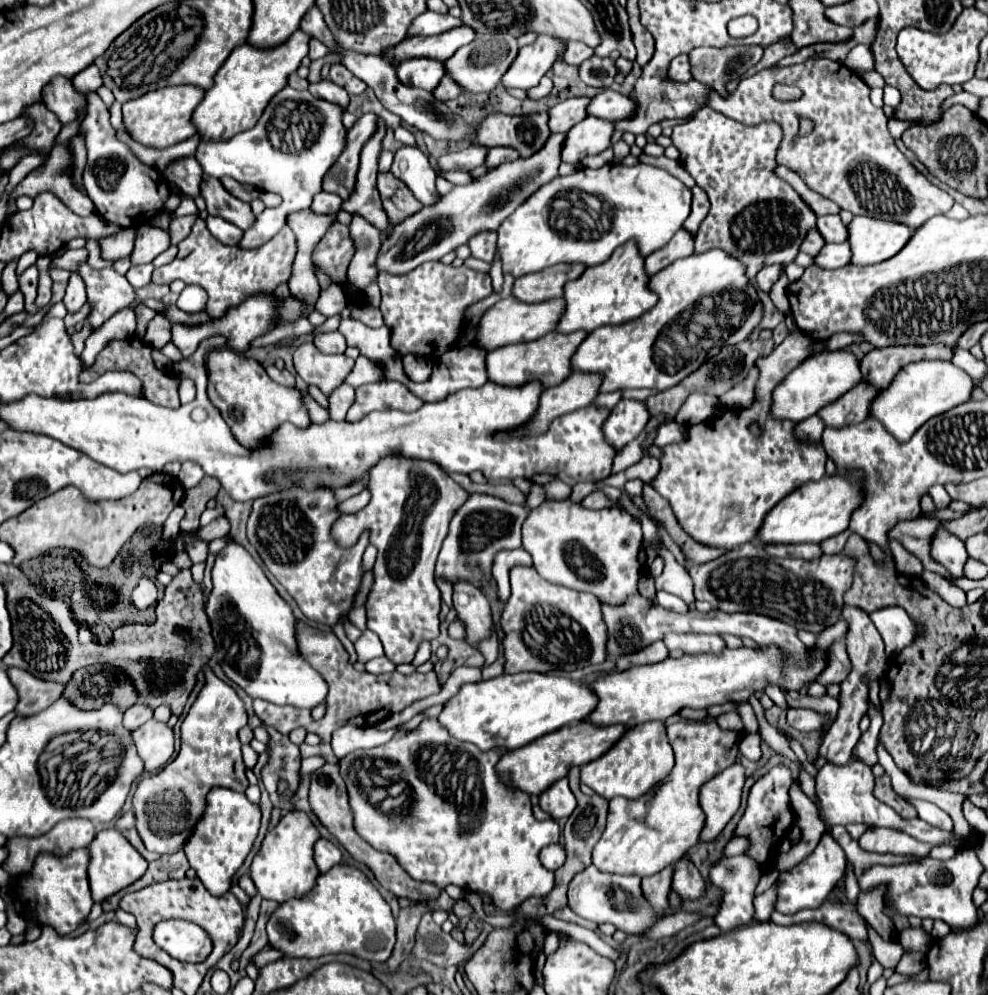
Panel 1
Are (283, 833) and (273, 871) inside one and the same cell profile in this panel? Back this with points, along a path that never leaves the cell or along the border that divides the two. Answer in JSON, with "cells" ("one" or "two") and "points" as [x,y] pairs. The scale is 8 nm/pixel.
{"cells":"one","points":[[283,852]]}

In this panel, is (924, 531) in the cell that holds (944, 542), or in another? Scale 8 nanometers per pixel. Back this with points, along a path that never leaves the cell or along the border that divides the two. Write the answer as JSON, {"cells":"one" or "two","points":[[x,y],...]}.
{"cells":"two","points":[[944,528],[939,529],[936,537],[933,537],[931,553],[933,559],[944,565],[952,576]]}

